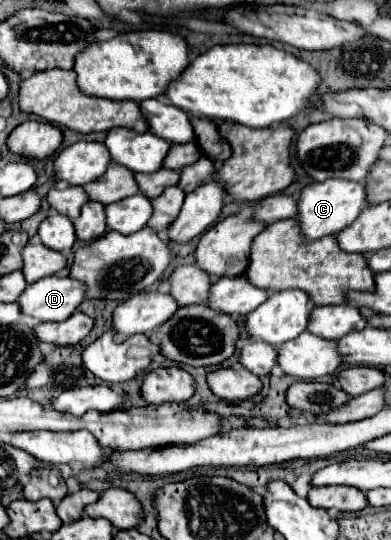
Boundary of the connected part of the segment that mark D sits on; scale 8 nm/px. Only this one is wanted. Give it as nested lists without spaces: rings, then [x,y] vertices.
[[[47,276],[35,284],[29,284],[19,296],[23,314],[37,318],[39,322],[67,320],[85,300],[87,286],[71,276]]]

